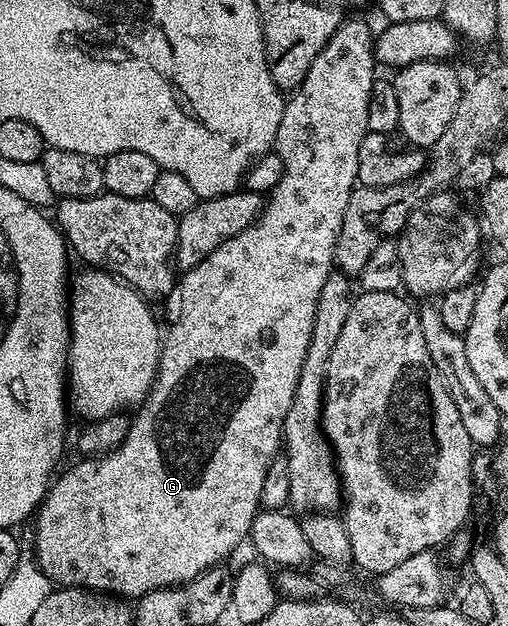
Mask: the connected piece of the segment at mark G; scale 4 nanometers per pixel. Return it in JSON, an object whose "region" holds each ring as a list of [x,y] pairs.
{"region":[[[348,16],[343,19],[343,23],[337,28],[337,32],[333,32],[333,36],[329,36],[329,40],[325,44],[325,48],[321,48],[321,52],[317,52],[317,56],[313,60],[313,64],[309,64],[307,75],[304,76],[303,82],[297,89],[286,99],[283,107],[283,115],[281,116],[281,124],[277,128],[277,136],[275,137],[275,145],[273,147],[274,153],[281,156],[281,164],[283,165],[283,175],[278,184],[269,192],[269,197],[266,199],[263,211],[259,213],[259,217],[249,228],[245,228],[245,232],[237,232],[237,236],[233,236],[229,240],[217,247],[213,252],[209,252],[209,256],[205,256],[205,260],[201,260],[201,264],[197,264],[191,270],[184,270],[175,279],[175,287],[172,288],[171,293],[165,299],[165,307],[167,306],[167,322],[165,326],[165,333],[161,338],[161,345],[159,347],[159,367],[155,373],[155,382],[151,386],[151,391],[147,394],[147,399],[134,411],[133,417],[130,419],[131,427],[125,436],[124,440],[115,450],[111,450],[108,454],[100,454],[98,456],[87,456],[79,462],[76,466],[71,466],[63,475],[60,473],[58,477],[52,481],[43,502],[39,505],[37,513],[34,515],[33,523],[35,522],[35,551],[33,557],[39,567],[39,571],[46,576],[56,587],[59,588],[82,588],[108,596],[118,596],[123,600],[138,600],[143,594],[148,594],[154,590],[160,590],[166,586],[179,586],[183,582],[188,582],[197,577],[201,572],[205,572],[209,568],[226,563],[227,557],[242,544],[243,540],[250,535],[251,525],[255,515],[260,512],[259,497],[261,496],[261,483],[265,480],[265,472],[269,472],[269,464],[280,453],[281,443],[283,441],[283,421],[285,416],[289,416],[289,404],[293,404],[293,392],[297,392],[297,380],[301,376],[301,364],[305,364],[305,352],[309,350],[309,336],[313,336],[313,316],[317,312],[317,296],[321,296],[321,284],[325,284],[328,275],[333,272],[333,263],[335,261],[335,245],[337,244],[337,236],[341,232],[341,220],[345,216],[345,204],[349,204],[349,196],[355,190],[359,180],[359,173],[357,172],[357,156],[361,152],[361,140],[369,132],[367,126],[367,117],[371,114],[371,89],[375,86],[375,70],[377,71],[377,63],[375,60],[375,38],[373,37],[373,30],[371,34],[371,26],[363,18],[354,18]]]}

